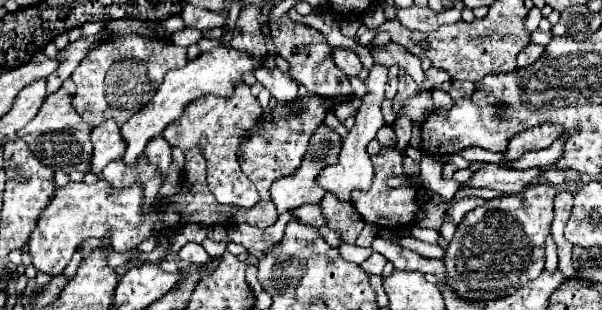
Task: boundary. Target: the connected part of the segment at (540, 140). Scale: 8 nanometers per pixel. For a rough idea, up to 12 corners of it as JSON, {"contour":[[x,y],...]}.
{"contour":[[549,124],[509,140],[501,154],[515,162],[527,152],[549,148],[561,130]]}

